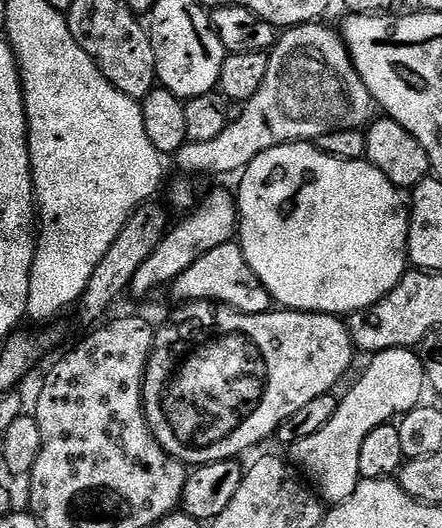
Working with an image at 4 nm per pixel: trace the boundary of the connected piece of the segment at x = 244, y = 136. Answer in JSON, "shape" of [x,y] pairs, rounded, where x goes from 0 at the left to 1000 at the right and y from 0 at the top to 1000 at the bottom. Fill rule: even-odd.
{"shape":[[[733,42],[690,44],[683,51],[652,53],[629,72],[624,89],[609,104],[604,146],[595,161],[586,161],[586,176],[568,184],[563,195],[543,205],[545,220],[529,223],[486,267],[419,269],[400,284],[396,307],[421,333],[428,331],[518,331],[525,324],[552,326],[586,290],[643,271],[715,267],[740,252],[758,252],[776,244],[812,248],[833,242],[848,223],[848,197],[830,161],[821,161],[821,146],[799,129],[790,97],[781,91],[781,76],[760,57],[733,51]]]}

